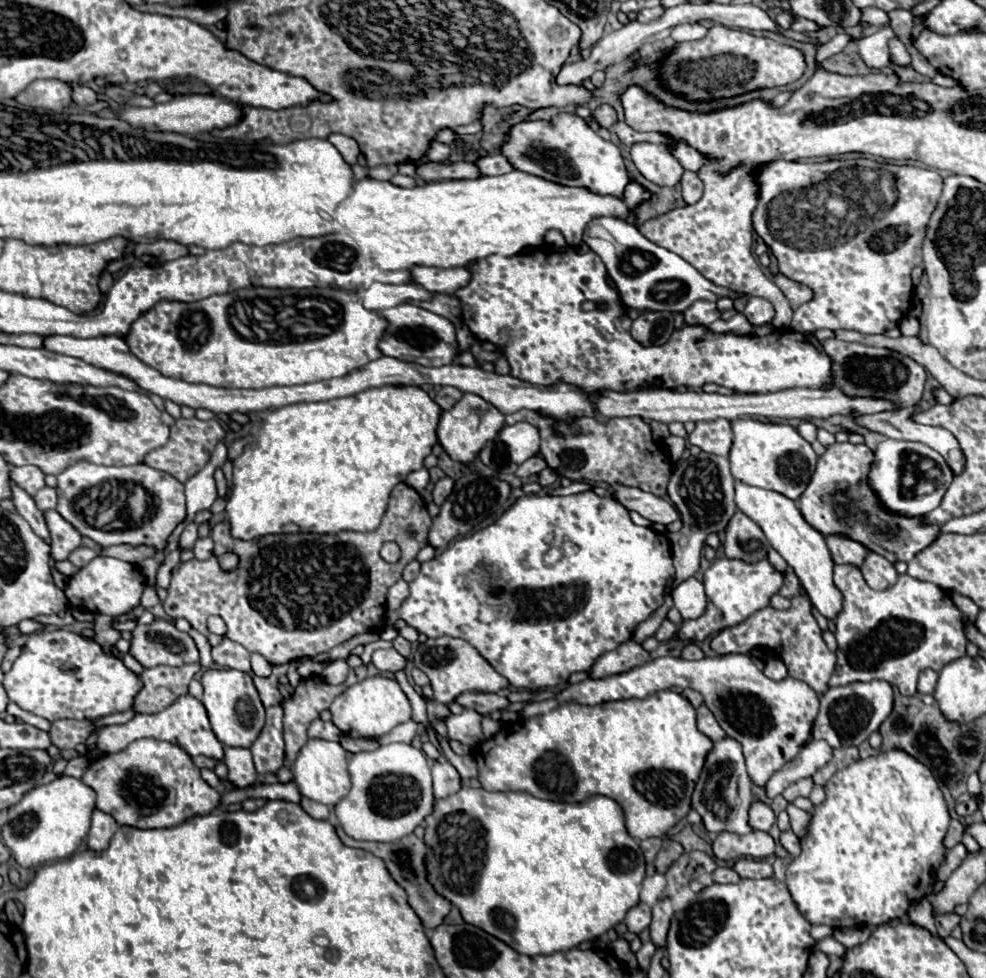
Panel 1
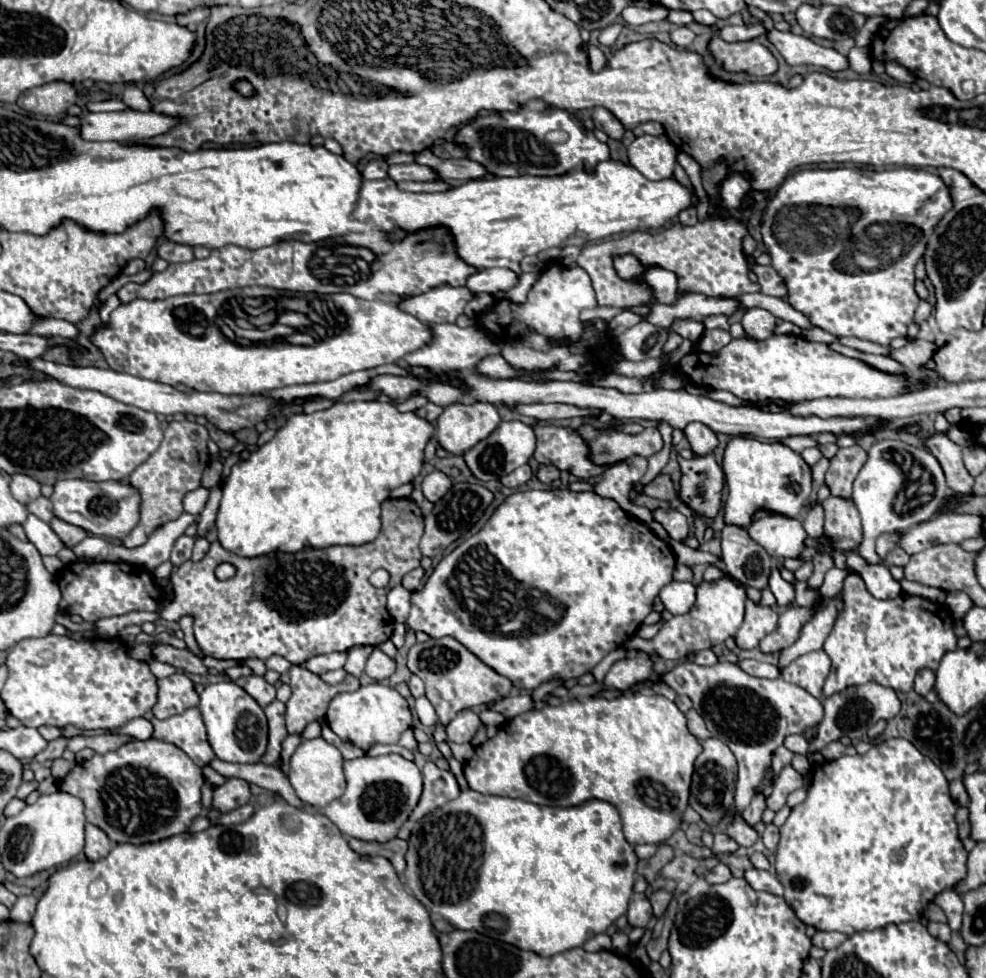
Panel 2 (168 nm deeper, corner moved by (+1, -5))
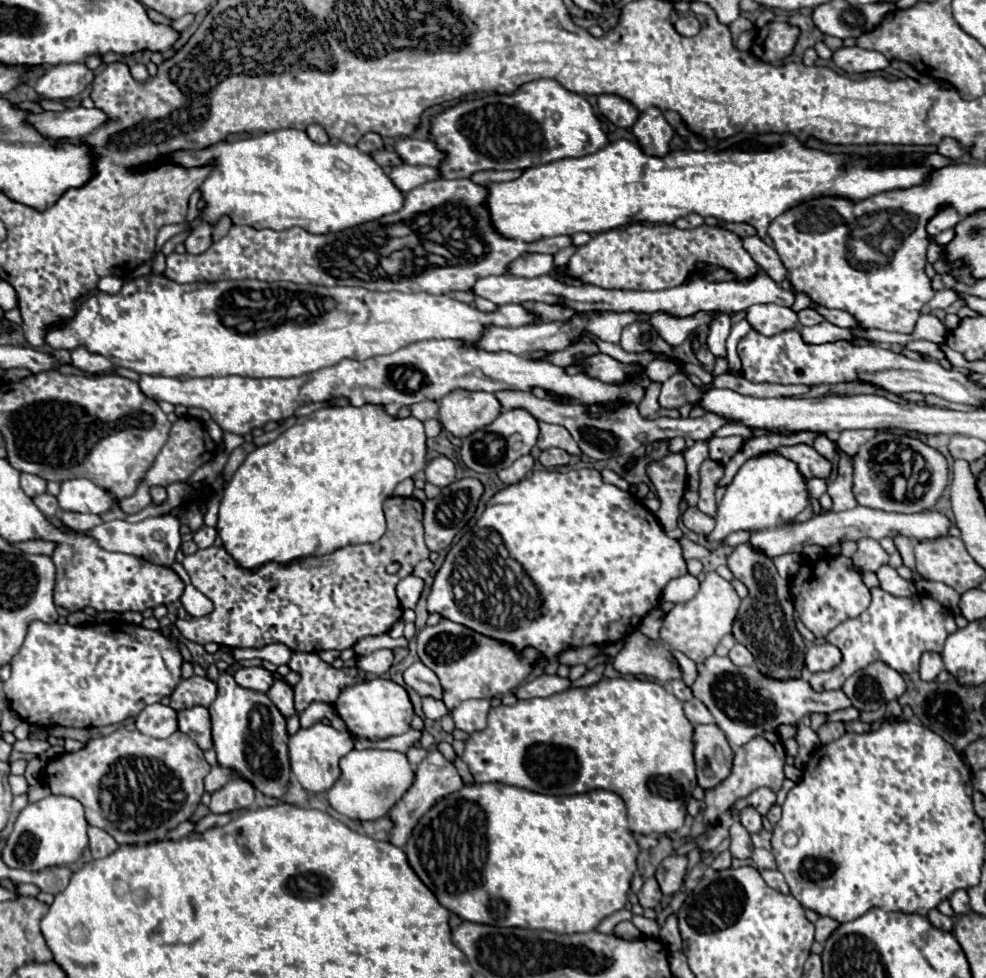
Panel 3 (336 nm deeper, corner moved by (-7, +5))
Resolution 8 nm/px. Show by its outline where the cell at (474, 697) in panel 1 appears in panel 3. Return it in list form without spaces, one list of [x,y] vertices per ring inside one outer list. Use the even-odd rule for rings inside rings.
[[[540,675],[524,685],[520,685],[514,695],[518,699],[532,699],[532,697],[548,697],[554,693],[560,693],[570,687],[568,679],[560,679],[558,675]]]

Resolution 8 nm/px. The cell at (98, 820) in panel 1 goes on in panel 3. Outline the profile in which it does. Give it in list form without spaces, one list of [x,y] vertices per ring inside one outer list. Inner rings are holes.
[[[88,827],[88,837],[90,837],[90,851],[92,851],[94,859],[102,859],[102,857],[110,855],[112,851],[116,851],[116,847],[118,847],[114,837],[108,835],[100,827]]]

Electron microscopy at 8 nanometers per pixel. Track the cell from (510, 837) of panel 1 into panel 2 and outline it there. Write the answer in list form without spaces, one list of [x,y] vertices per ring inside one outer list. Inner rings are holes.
[[[468,789],[416,821],[410,833],[402,881],[422,905],[440,913],[456,929],[478,931],[548,957],[582,947],[590,935],[604,933],[628,909],[638,859],[622,835],[616,807],[606,801],[590,799],[576,807],[546,807]]]

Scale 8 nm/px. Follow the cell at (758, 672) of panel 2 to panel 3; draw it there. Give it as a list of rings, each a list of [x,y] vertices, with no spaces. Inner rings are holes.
[[[736,643],[728,655],[736,665],[754,665],[756,663],[754,655],[742,643]]]

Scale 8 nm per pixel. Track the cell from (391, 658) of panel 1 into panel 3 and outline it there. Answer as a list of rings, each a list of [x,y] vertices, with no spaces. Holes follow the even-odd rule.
[[[378,649],[378,651],[374,651],[372,655],[360,657],[358,667],[364,669],[366,673],[384,675],[384,673],[388,673],[388,669],[392,667],[392,663],[394,663],[394,653],[392,653],[392,649]]]

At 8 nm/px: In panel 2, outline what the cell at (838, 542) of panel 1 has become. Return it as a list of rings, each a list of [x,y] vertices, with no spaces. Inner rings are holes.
[[[830,495],[824,499],[824,533],[832,539],[836,567],[846,567],[846,551],[856,551],[862,541],[860,515],[852,499]]]

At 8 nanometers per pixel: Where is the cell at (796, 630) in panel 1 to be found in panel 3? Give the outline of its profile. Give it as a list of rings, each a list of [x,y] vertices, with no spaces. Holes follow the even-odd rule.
[[[814,643],[806,649],[806,657],[804,657],[804,669],[808,669],[810,673],[820,673],[820,671],[830,671],[832,667],[836,667],[840,663],[842,655],[840,651],[830,645],[830,643]]]

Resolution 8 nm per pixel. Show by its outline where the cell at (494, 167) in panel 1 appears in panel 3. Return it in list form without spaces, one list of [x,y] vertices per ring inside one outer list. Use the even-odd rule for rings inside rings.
[[[400,139],[396,143],[396,153],[402,157],[404,163],[410,165],[430,165],[440,167],[440,163],[446,159],[446,153],[438,149],[432,141],[420,141],[420,139]]]

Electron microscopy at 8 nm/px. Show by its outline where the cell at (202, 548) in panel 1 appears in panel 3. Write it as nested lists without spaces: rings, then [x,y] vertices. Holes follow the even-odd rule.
[[[200,527],[196,533],[194,533],[194,541],[196,541],[196,545],[200,547],[200,549],[206,549],[206,547],[210,547],[210,545],[214,545],[214,541],[216,541],[216,531],[212,529],[212,527]]]

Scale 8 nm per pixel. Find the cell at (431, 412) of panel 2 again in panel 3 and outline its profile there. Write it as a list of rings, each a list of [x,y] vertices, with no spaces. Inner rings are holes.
[[[420,401],[420,403],[414,403],[410,409],[412,409],[412,415],[420,421],[438,417],[438,403],[436,401]]]

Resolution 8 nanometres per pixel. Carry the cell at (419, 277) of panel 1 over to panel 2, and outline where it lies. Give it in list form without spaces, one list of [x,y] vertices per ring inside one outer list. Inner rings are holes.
[[[496,267],[496,269],[482,269],[480,273],[468,277],[466,287],[474,293],[490,293],[496,295],[498,291],[510,291],[518,285],[518,275],[512,269]]]

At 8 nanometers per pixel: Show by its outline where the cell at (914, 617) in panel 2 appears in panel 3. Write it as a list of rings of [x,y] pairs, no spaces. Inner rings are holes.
[[[872,587],[870,595],[870,607],[864,613],[856,619],[846,619],[826,635],[826,641],[842,651],[842,661],[832,671],[808,677],[816,691],[840,689],[850,675],[876,661],[890,665],[898,673],[914,673],[920,667],[922,653],[942,653],[946,637],[958,629],[950,609],[924,593],[916,593],[914,597],[894,597],[880,587]]]

